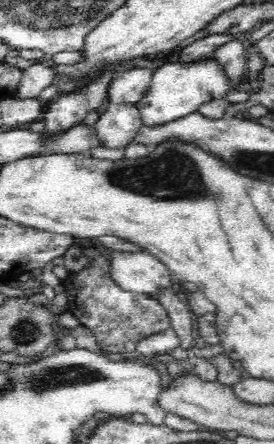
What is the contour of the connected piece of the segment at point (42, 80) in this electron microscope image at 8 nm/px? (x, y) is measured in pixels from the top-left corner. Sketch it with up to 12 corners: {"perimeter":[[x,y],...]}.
{"perimeter":[[51,63],[23,69],[16,97],[37,99],[56,84]]}

